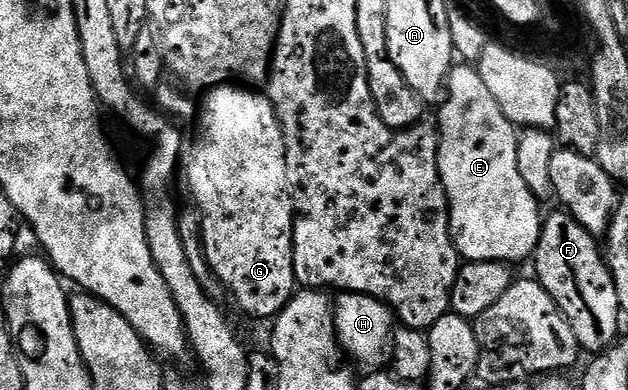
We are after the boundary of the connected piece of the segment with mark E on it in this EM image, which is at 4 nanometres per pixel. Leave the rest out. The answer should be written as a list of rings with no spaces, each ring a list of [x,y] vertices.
[[[453,66],[448,72],[446,94],[440,107],[440,179],[444,182],[444,192],[448,194],[448,217],[452,229],[452,241],[460,252],[461,260],[469,263],[490,261],[513,265],[519,259],[533,258],[536,246],[540,244],[541,200],[522,181],[518,173],[518,138],[517,128],[502,113],[498,101],[486,89],[479,70],[475,66]]]

